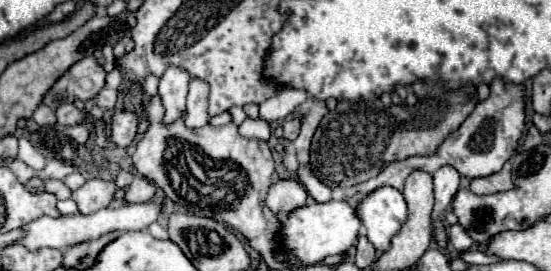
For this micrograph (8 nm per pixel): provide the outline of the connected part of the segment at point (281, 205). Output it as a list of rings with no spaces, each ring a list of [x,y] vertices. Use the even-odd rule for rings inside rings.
[[[288,179],[288,181],[276,181],[270,187],[266,205],[280,221],[286,221],[286,213],[290,213],[290,209],[306,205],[306,199],[308,199],[306,189],[298,181]]]

